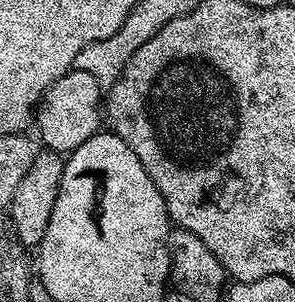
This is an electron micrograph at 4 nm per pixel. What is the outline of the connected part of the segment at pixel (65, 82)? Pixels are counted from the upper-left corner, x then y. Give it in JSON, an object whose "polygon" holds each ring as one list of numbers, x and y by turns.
{"polygon":[[76,69,69,71,45,91,35,113,35,127,39,129,44,142,42,144,48,150,56,151,60,155,68,154,79,145,83,145,91,136,98,134,101,129,100,123,103,123,103,91,100,83,95,81,95,77,91,74]]}

